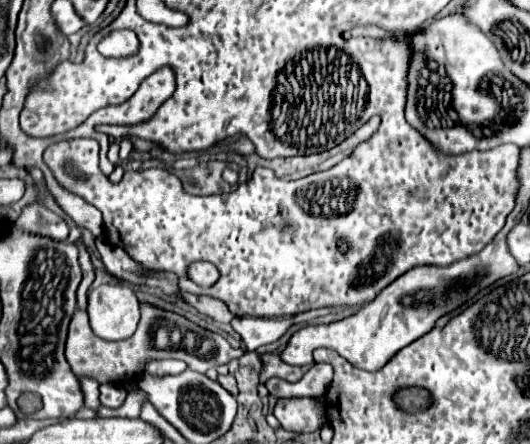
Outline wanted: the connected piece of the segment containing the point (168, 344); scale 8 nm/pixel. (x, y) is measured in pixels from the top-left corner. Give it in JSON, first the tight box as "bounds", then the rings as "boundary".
{"bounds":[66,304,240,384],"boundary":[[[142,304],[142,318],[138,324],[138,330],[128,338],[120,342],[108,342],[98,338],[90,324],[88,324],[88,312],[76,310],[68,328],[68,340],[66,340],[66,360],[76,376],[90,376],[96,378],[100,384],[122,384],[124,380],[136,378],[144,364],[154,358],[178,358],[188,364],[190,370],[206,372],[208,368],[228,364],[232,358],[238,358],[240,352],[234,350],[226,338],[220,334],[208,332],[194,322],[186,320],[180,314],[166,312],[160,308],[154,308],[150,304]]]}

